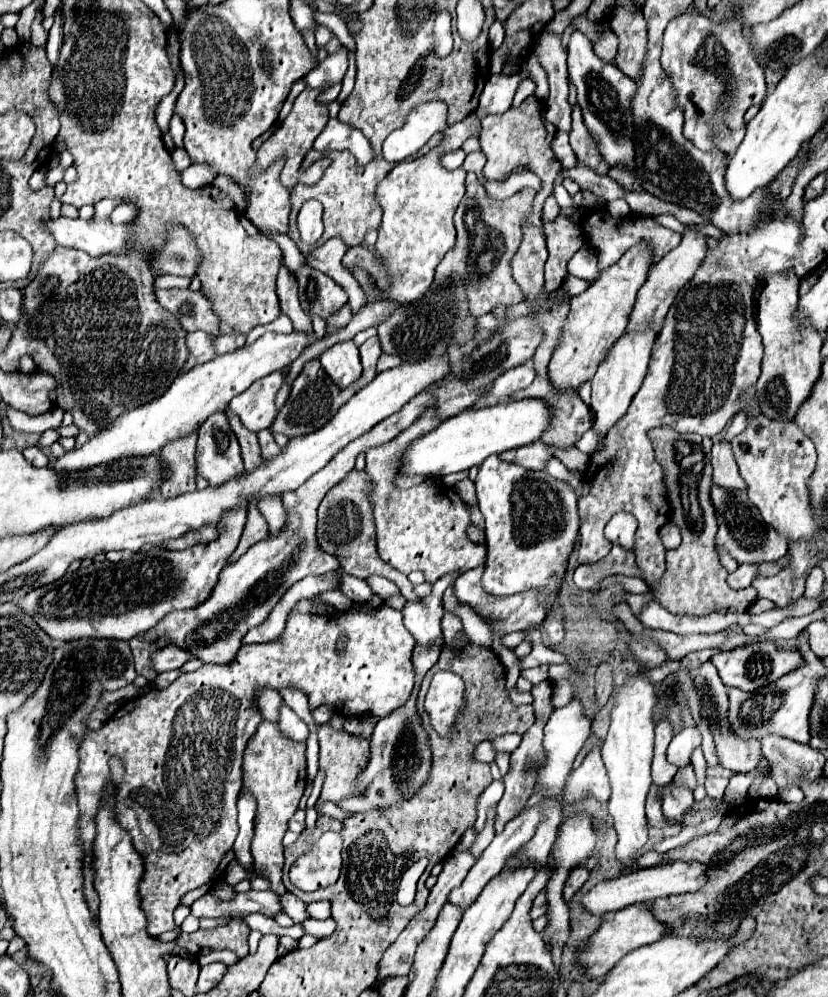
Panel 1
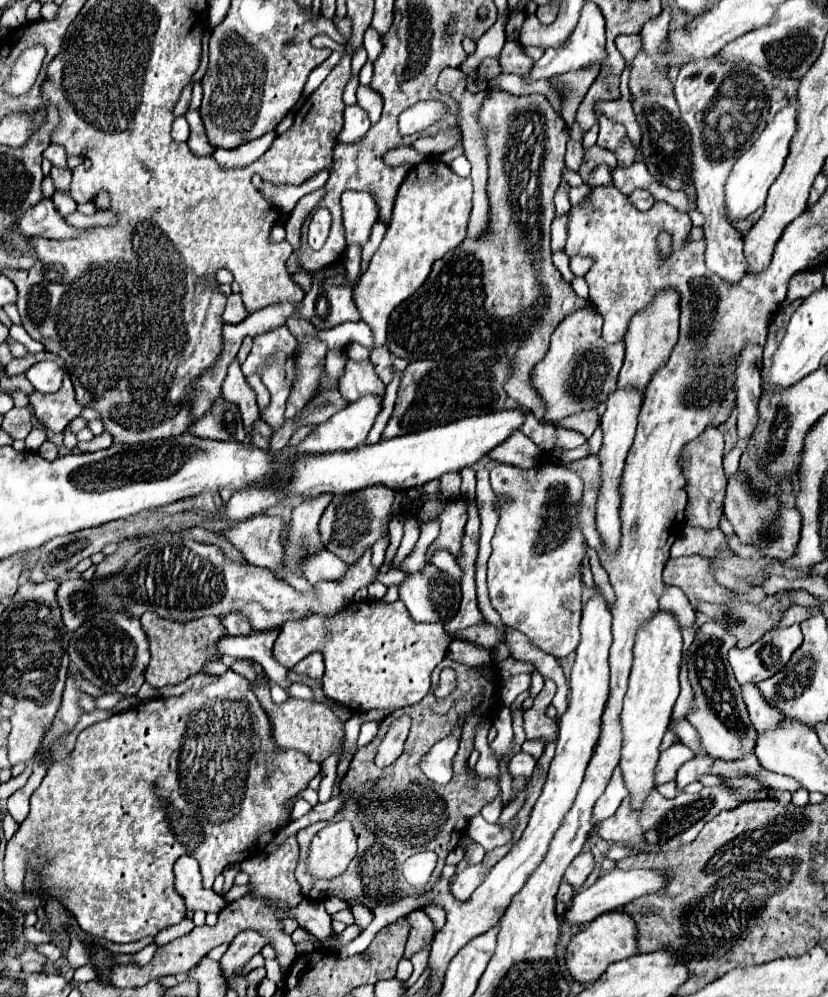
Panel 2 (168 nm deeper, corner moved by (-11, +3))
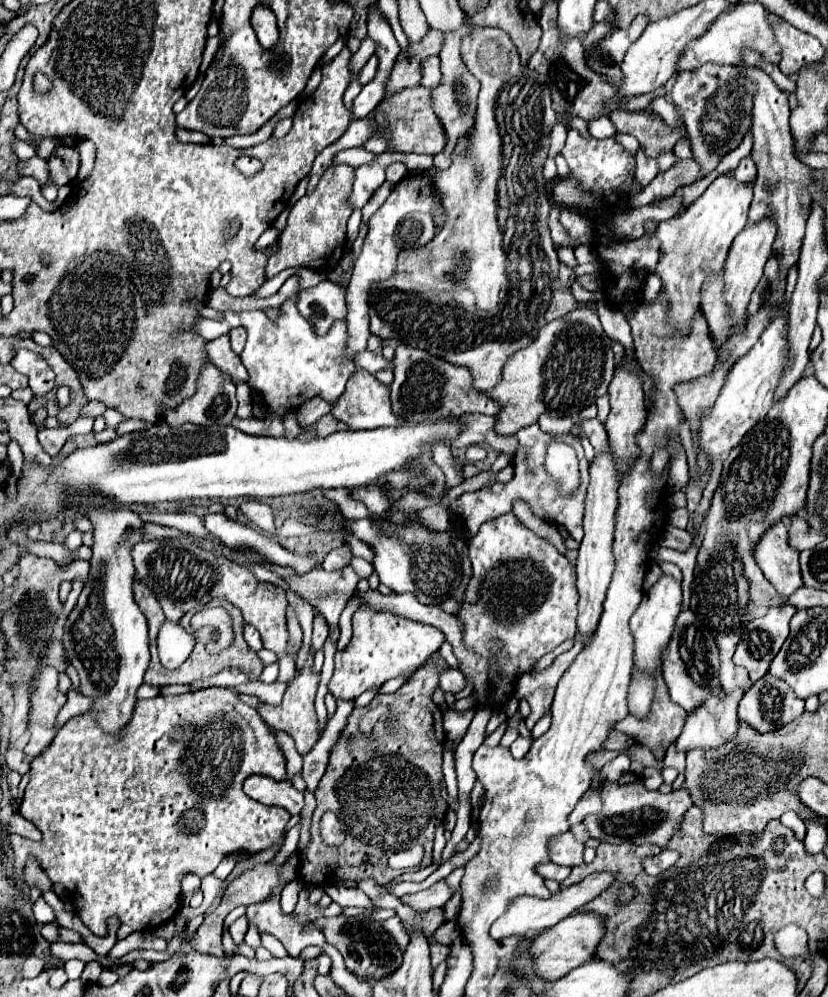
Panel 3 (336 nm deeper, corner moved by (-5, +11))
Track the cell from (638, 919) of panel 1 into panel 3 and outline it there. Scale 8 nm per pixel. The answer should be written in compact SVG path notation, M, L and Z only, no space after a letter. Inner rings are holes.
M575 913L563 919L559 925L543 931L533 939L531 955L535 959L535 971L539 977L547 981L557 981L575 967L587 963L591 957L595 957L599 943L605 937L605 921L599 915L593 913Z

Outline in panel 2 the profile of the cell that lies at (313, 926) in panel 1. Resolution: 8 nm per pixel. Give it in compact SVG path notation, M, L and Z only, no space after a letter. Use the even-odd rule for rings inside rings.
M353 905L351 911L353 911L353 917L355 917L355 923L361 925L363 929L373 921L373 913L365 905Z

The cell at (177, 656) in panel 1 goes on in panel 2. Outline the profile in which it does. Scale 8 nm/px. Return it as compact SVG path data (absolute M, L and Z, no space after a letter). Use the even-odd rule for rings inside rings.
M253 631L247 637L225 637L215 647L221 655L241 657L241 659L253 659L259 665L263 665L265 671L269 671L269 679L279 685L279 675L287 673L287 669L273 659L273 643L277 639L279 631L267 631L257 633Z

